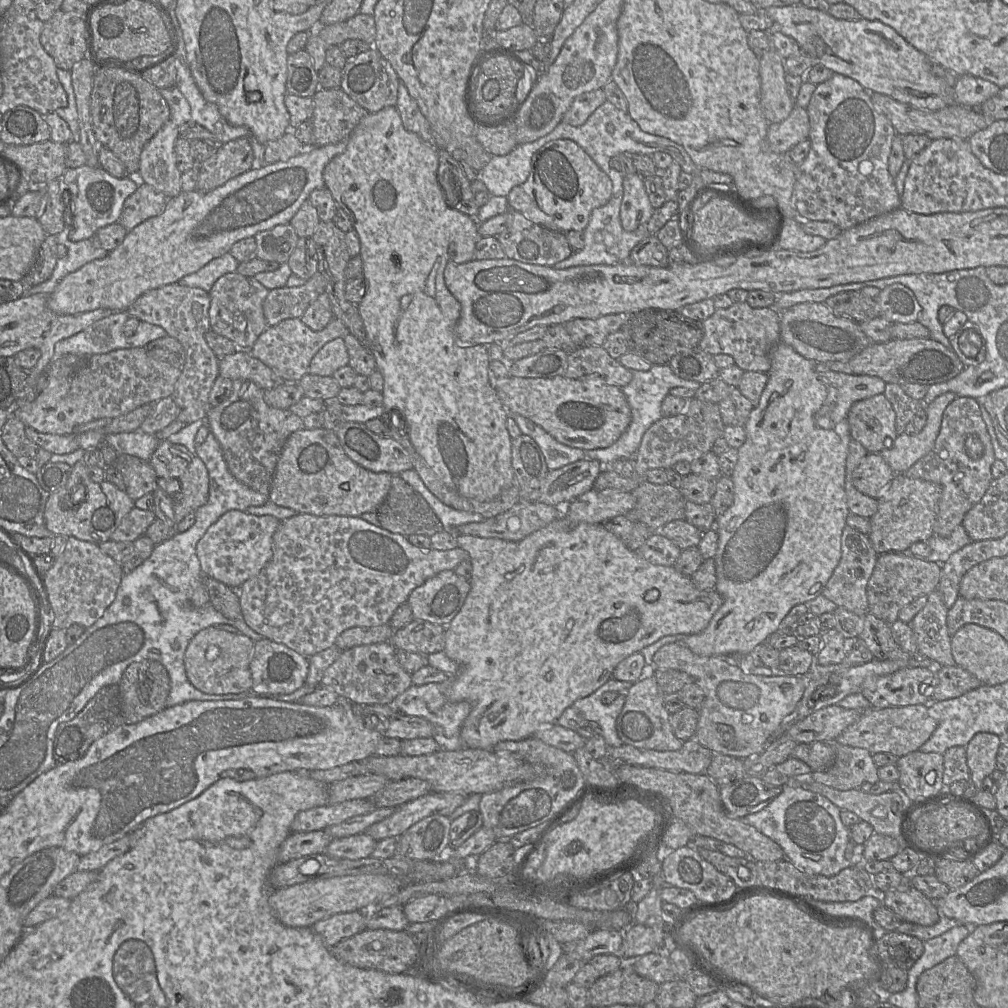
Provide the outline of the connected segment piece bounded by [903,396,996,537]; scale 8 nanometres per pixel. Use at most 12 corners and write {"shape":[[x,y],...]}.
{"shape":[[957,396],[903,473],[940,486],[934,535],[982,499],[995,459],[979,401]]}

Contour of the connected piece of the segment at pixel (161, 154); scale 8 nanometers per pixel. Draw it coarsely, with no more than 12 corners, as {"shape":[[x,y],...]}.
{"shape":[[169,120],[144,146],[137,179],[166,197],[181,193]]}

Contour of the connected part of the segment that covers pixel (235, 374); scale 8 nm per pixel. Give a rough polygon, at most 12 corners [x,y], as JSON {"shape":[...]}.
{"shape":[[243,349],[220,359],[220,375],[263,390],[287,383]]}

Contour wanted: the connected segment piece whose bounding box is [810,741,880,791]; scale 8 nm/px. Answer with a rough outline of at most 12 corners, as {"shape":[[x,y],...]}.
{"shape":[[831,741],[835,760],[811,770],[819,783],[846,791],[880,781],[872,754]]}

